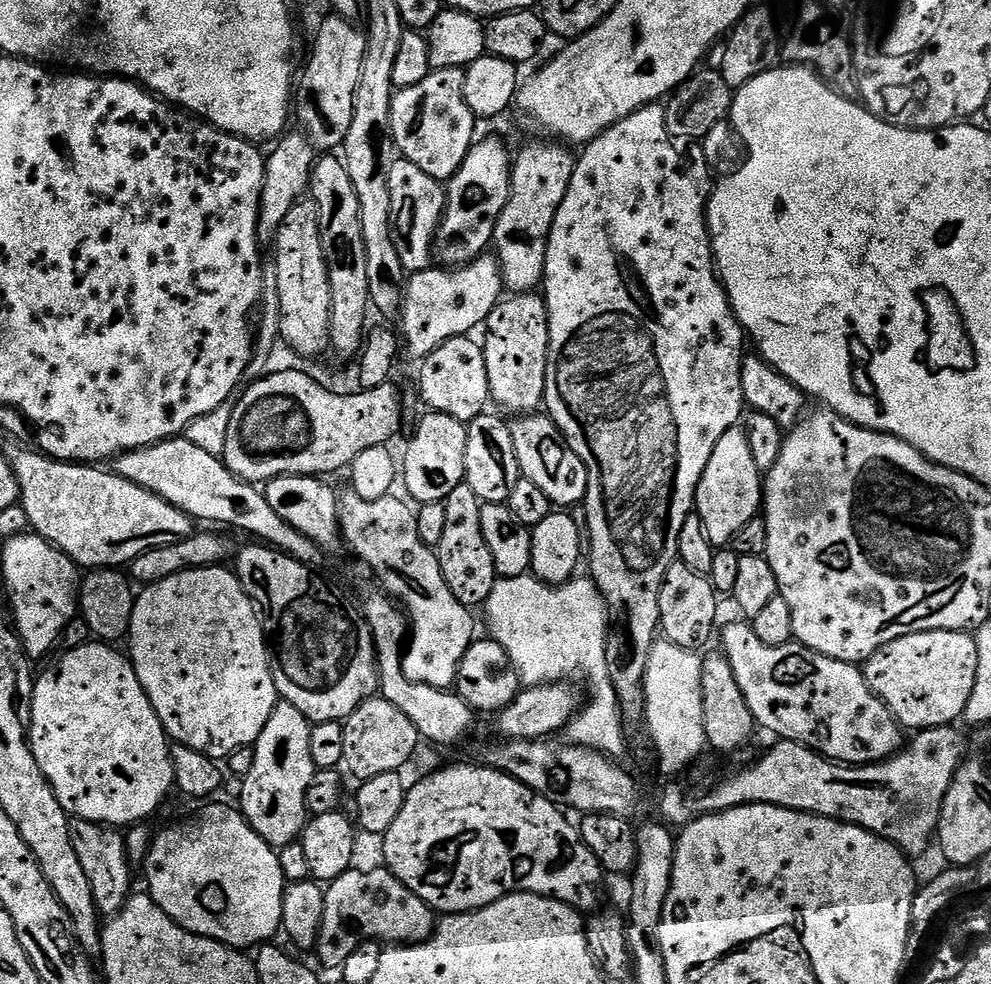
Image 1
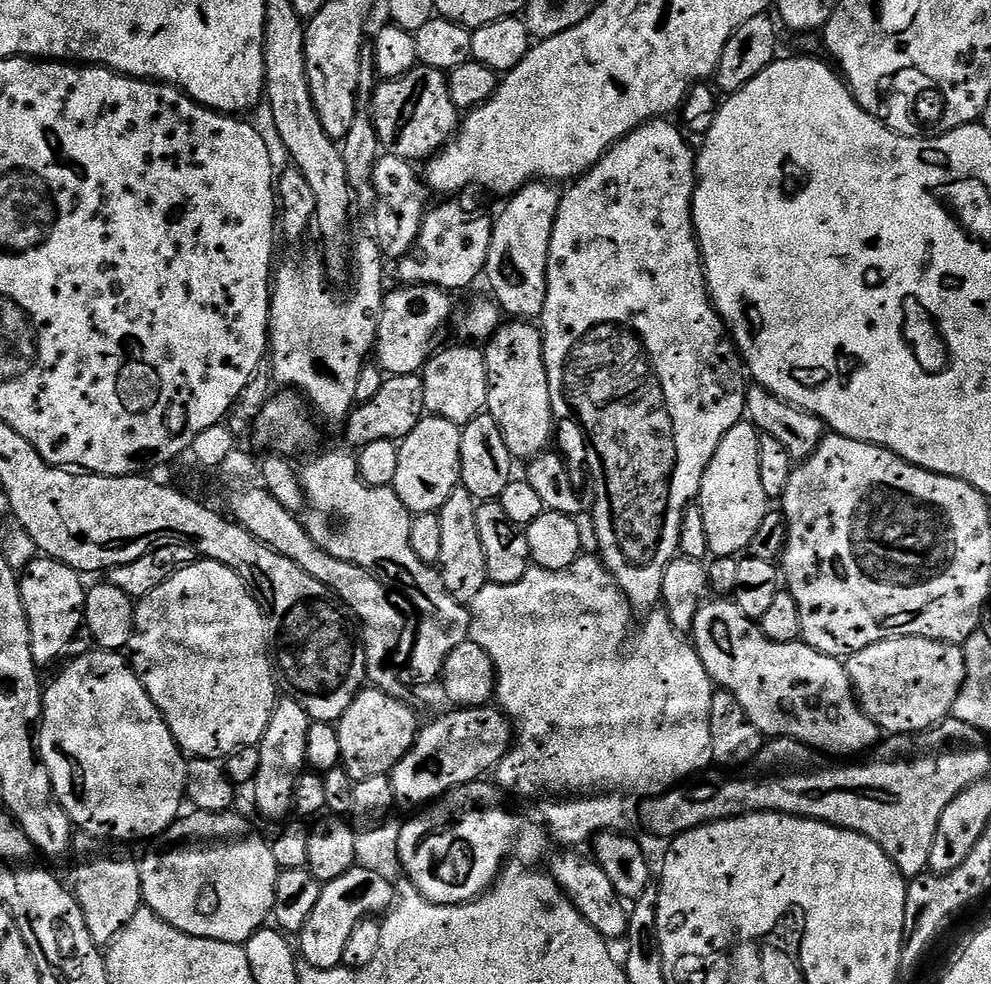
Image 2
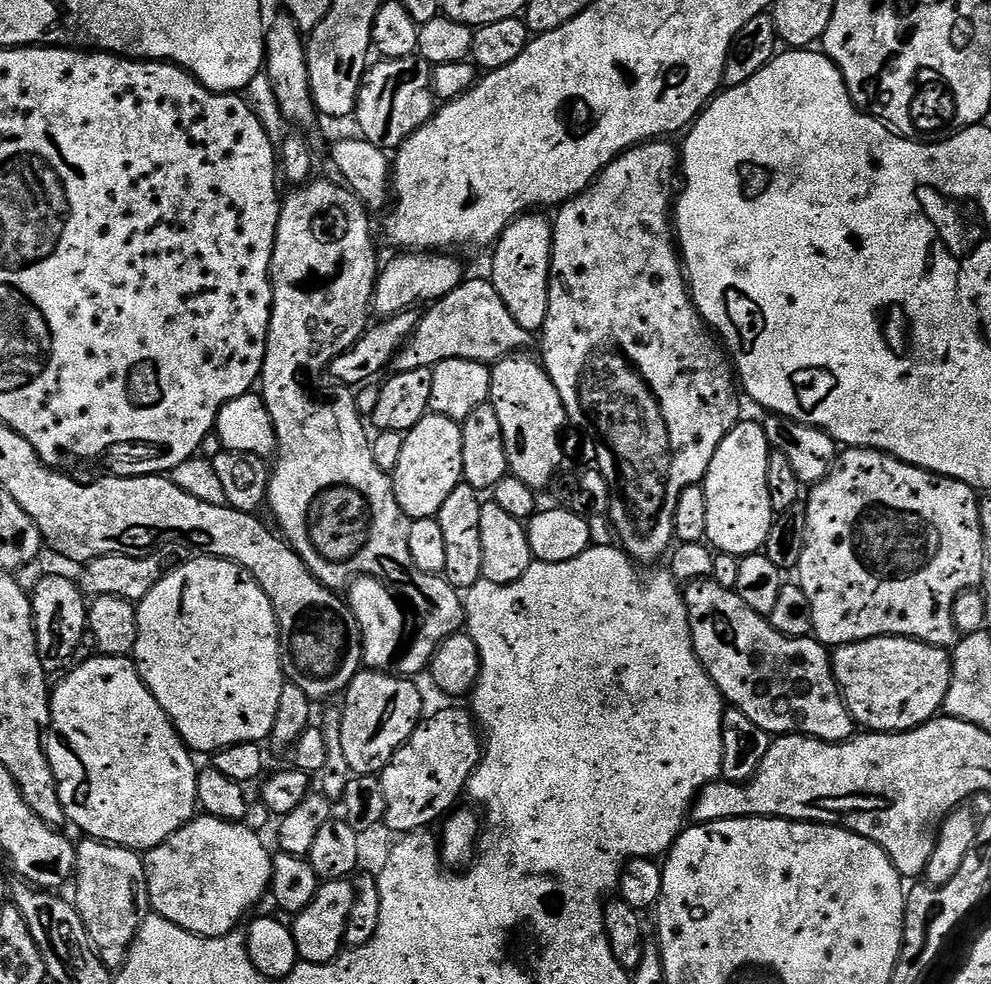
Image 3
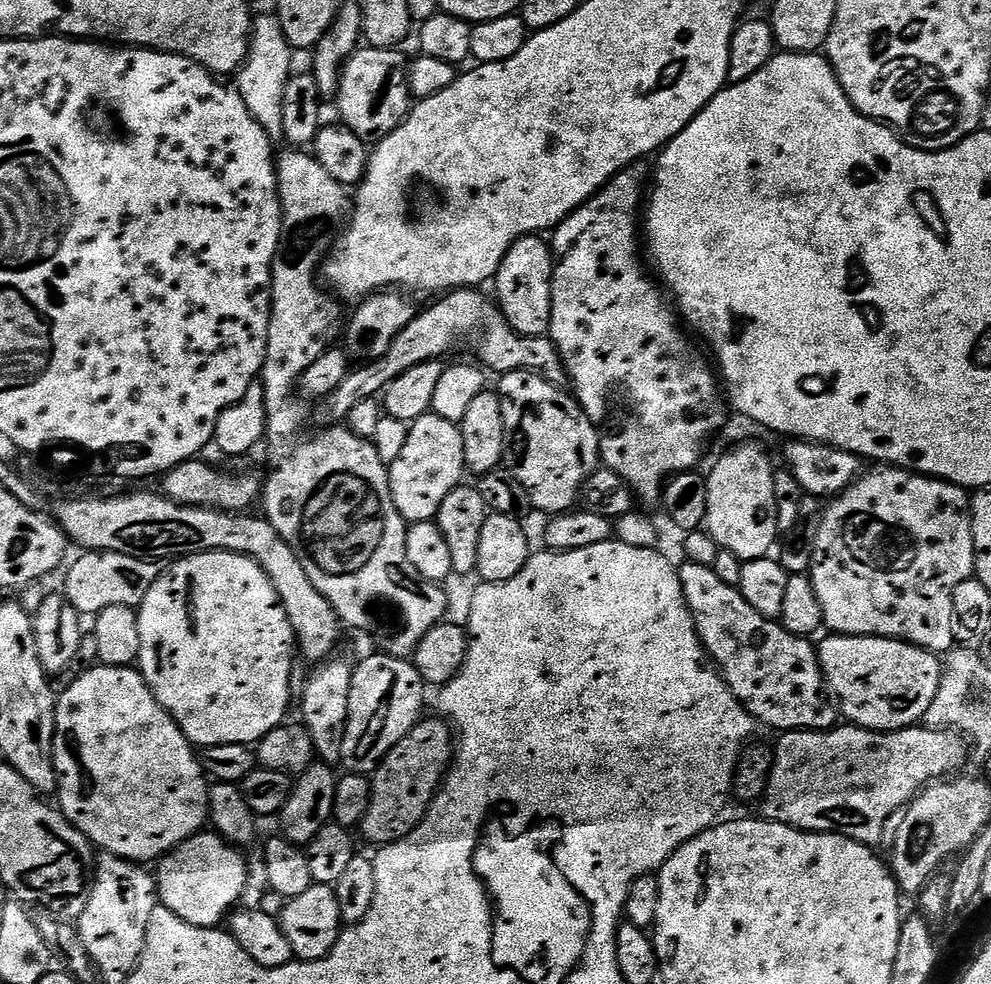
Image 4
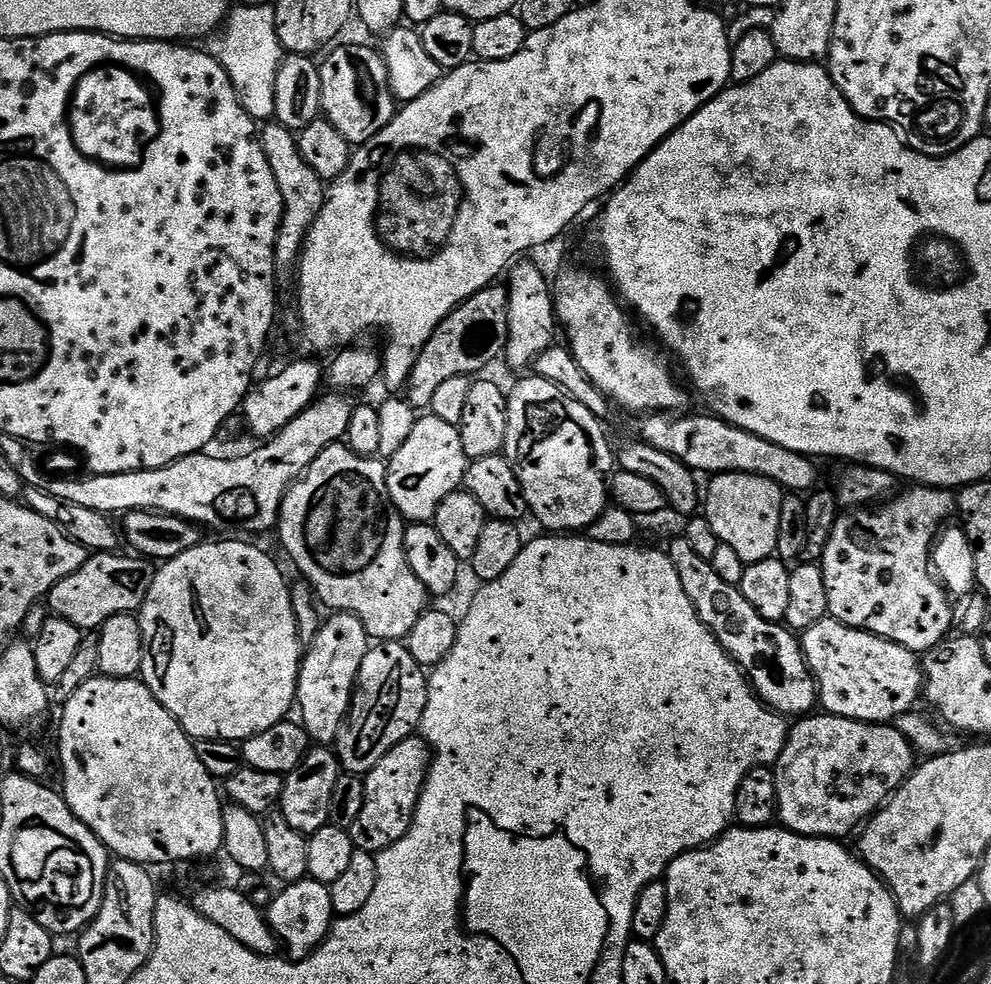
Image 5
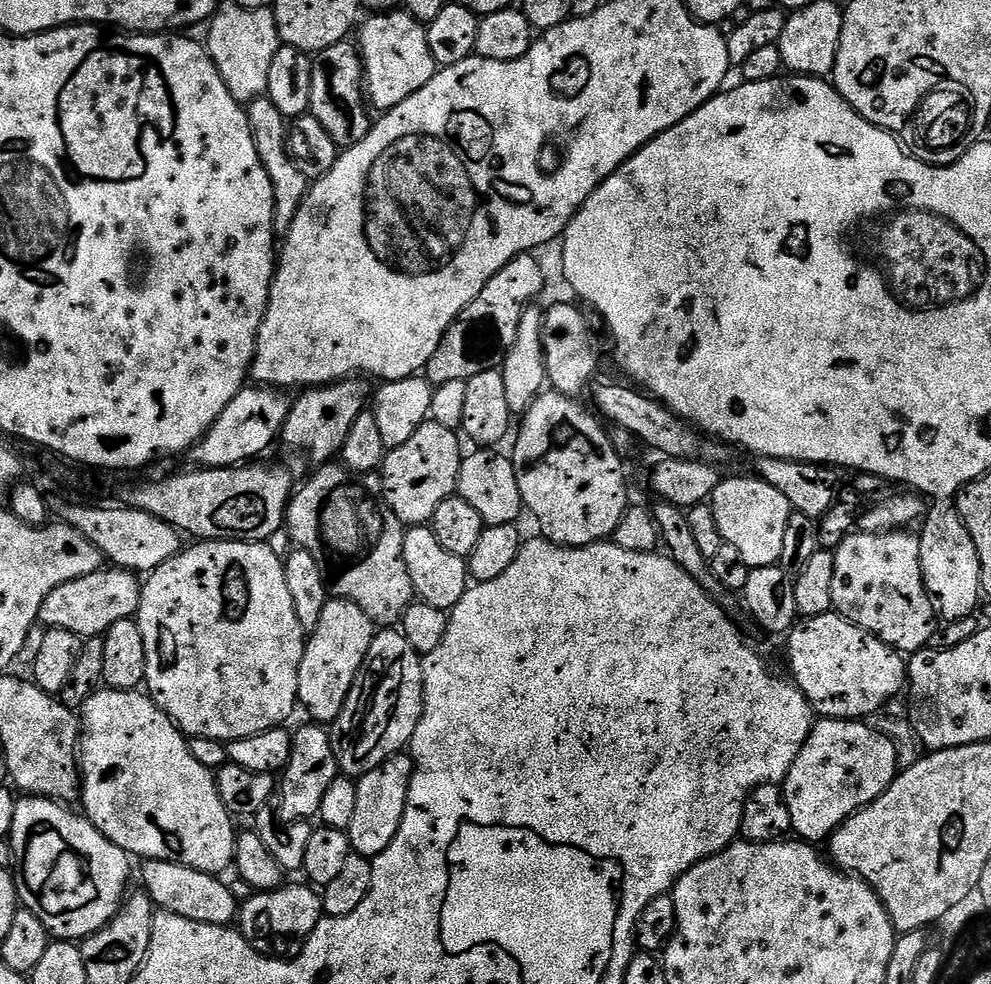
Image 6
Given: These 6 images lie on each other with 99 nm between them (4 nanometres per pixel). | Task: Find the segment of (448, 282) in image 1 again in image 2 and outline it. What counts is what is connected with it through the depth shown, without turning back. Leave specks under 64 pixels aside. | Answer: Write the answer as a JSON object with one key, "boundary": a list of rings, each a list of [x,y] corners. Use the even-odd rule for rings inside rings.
{"boundary":[[[410,284],[407,286],[396,286],[389,291],[384,298],[384,309],[380,315],[380,334],[376,338],[374,349],[375,359],[379,367],[388,376],[414,376],[428,363],[428,357],[433,355],[432,343],[440,332],[444,323],[451,321],[454,316],[452,312],[453,297],[443,288],[435,288],[429,284]]]}

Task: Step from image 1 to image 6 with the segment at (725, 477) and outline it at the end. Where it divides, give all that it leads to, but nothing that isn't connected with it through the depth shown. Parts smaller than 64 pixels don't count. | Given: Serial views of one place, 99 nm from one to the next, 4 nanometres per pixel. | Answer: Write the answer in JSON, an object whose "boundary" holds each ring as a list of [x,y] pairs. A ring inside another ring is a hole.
{"boundary":[[[755,475],[732,476],[721,479],[720,485],[714,490],[711,498],[712,513],[714,522],[718,522],[718,530],[722,534],[725,544],[735,546],[738,554],[748,563],[749,568],[771,568],[779,565],[782,554],[782,542],[786,539],[786,522],[792,517],[790,502],[779,490],[774,490],[770,482],[757,478]]]}

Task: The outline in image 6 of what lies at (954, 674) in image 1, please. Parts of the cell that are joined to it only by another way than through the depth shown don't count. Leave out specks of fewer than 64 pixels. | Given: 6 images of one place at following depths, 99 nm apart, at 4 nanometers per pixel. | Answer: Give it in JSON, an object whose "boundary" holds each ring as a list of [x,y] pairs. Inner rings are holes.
{"boundary":[[[835,611],[827,612],[821,616],[810,616],[801,619],[792,625],[791,632],[787,633],[788,640],[788,664],[792,667],[791,679],[794,681],[801,694],[812,704],[813,713],[819,714],[821,717],[829,720],[859,720],[871,718],[881,711],[891,701],[895,701],[901,695],[902,689],[906,684],[906,660],[901,653],[892,648],[889,644],[884,644],[874,634],[870,634],[866,630],[862,630],[856,624],[851,624],[844,616],[836,615]]]}

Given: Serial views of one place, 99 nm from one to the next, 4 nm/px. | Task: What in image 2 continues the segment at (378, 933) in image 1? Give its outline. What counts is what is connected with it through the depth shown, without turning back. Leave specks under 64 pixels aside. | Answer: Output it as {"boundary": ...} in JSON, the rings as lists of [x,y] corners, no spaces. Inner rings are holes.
{"boundary":[[[363,866],[352,868],[346,874],[327,881],[320,889],[314,914],[310,914],[306,926],[298,933],[298,952],[303,963],[309,968],[341,967],[346,942],[350,939],[354,926],[363,920],[387,913],[397,899],[398,888],[393,881]]]}

